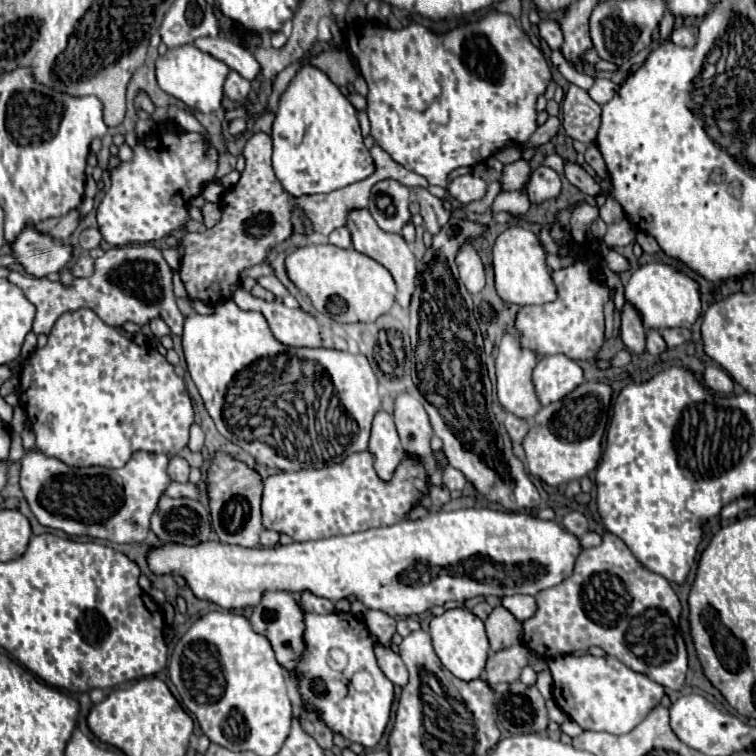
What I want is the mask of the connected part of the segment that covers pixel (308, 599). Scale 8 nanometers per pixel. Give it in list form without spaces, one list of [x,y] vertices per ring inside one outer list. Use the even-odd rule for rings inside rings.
[[[304,591],[302,599],[300,599],[300,605],[306,613],[320,613],[320,615],[326,615],[326,613],[334,613],[334,603],[328,601],[328,599],[322,599],[322,597],[316,597],[308,591]]]

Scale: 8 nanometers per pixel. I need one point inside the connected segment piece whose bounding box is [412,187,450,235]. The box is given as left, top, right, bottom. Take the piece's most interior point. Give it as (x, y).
(435, 215)

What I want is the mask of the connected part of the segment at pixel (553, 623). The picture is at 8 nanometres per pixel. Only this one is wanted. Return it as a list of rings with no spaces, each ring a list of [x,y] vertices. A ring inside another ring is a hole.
[[[606,533],[602,545],[584,549],[576,559],[574,575],[556,587],[540,591],[534,599],[536,613],[522,623],[522,641],[532,655],[544,659],[544,655],[586,653],[588,647],[596,645],[632,671],[644,673],[670,691],[680,691],[684,685],[688,655],[678,629],[678,595],[662,575],[648,571],[616,535]],[[670,613],[672,635],[666,631],[670,627]]]

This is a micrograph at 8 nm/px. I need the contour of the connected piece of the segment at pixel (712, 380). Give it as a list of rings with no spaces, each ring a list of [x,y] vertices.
[[[708,365],[704,369],[704,385],[716,393],[732,393],[732,387],[734,387],[730,375],[716,365]]]

